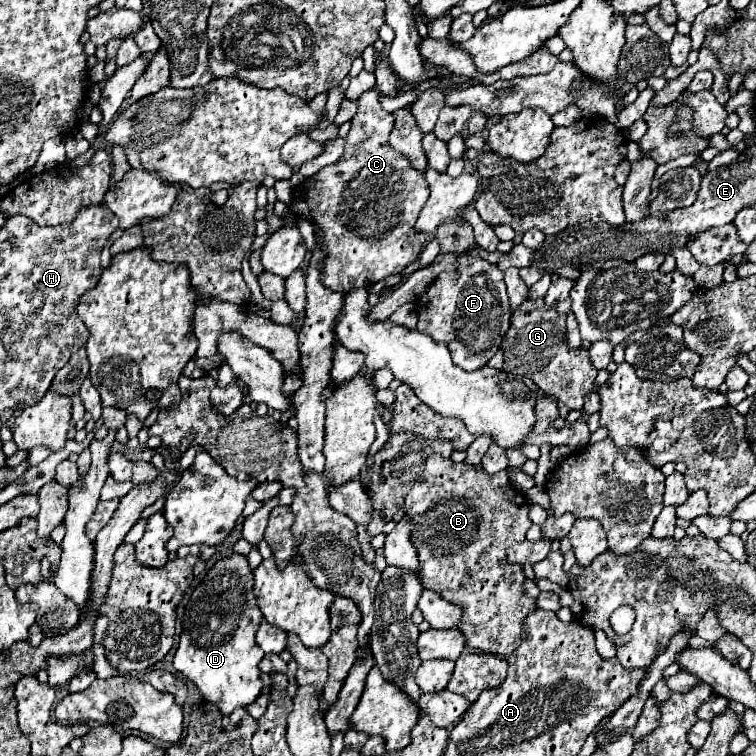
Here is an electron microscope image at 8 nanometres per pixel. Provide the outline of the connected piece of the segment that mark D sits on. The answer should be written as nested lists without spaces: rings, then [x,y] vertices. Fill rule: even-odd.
[[[240,553],[218,559],[194,587],[186,603],[174,669],[190,679],[202,697],[218,705],[224,715],[230,715],[236,707],[250,705],[264,687],[258,669],[264,653],[254,641],[262,621],[264,617],[254,597],[254,575],[248,557]]]

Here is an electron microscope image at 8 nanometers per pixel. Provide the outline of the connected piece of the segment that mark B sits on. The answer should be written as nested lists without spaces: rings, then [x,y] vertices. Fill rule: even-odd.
[[[436,453],[426,459],[420,479],[406,495],[404,509],[412,519],[410,541],[414,543],[420,559],[418,577],[426,589],[436,591],[440,597],[446,597],[462,607],[462,621],[458,623],[458,629],[466,635],[466,643],[470,647],[484,653],[508,657],[522,639],[524,619],[536,611],[536,599],[528,597],[522,587],[526,581],[522,567],[506,561],[506,549],[516,541],[524,541],[526,531],[532,527],[528,507],[530,501],[508,481],[506,471],[490,475],[484,469],[454,463],[452,459],[444,459]]]

